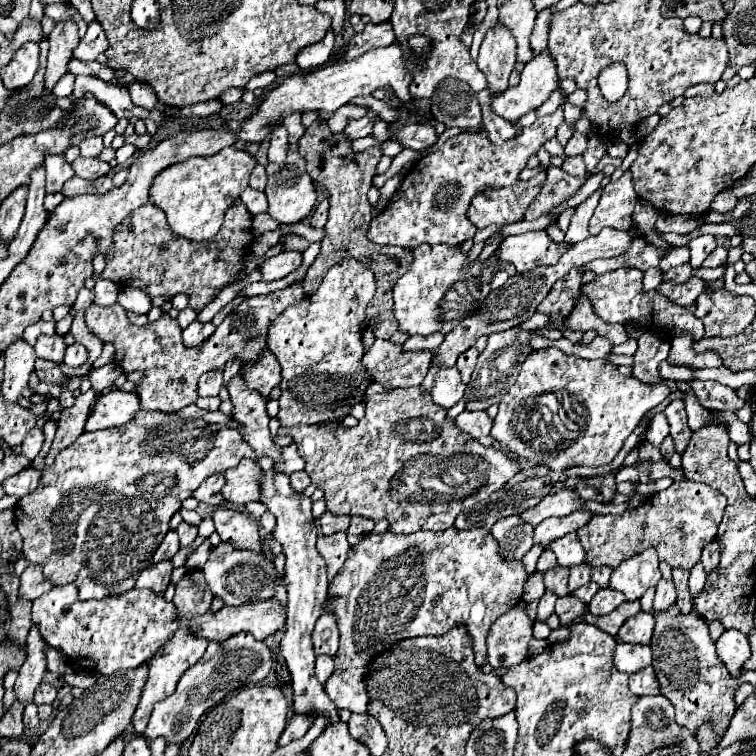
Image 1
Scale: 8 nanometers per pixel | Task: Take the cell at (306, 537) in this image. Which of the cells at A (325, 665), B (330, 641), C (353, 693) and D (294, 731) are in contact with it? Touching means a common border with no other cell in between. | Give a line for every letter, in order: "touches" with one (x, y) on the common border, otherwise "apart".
A: touches (315, 672)
B: touches (312, 633)
C: touches (329, 697)
D: touches (304, 714)

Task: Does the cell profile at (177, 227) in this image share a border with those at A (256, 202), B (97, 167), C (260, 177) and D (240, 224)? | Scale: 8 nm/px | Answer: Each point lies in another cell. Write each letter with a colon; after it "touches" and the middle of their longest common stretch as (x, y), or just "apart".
A: touches (242, 193)
B: apart
C: touches (251, 174)
D: touches (186, 237)

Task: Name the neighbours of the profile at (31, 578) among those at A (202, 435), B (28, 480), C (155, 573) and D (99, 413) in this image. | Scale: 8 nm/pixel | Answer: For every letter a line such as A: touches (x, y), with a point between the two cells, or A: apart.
A: touches (43, 573)
B: apart
C: apart
D: apart

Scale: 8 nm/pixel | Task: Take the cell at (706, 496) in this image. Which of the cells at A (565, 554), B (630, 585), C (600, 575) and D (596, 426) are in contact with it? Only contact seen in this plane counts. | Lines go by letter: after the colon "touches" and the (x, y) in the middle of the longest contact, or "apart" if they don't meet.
A: touches (582, 546)
B: touches (638, 553)
C: touches (603, 565)
D: apart

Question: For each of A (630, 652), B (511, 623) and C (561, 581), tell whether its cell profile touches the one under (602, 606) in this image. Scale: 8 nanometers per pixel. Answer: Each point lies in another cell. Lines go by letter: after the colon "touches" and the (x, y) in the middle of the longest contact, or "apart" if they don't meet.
A: apart
B: apart
C: apart

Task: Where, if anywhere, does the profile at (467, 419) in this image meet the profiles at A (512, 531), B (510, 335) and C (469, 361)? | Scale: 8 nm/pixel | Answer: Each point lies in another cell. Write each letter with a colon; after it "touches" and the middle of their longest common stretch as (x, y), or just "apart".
A: apart
B: touches (475, 410)
C: apart

